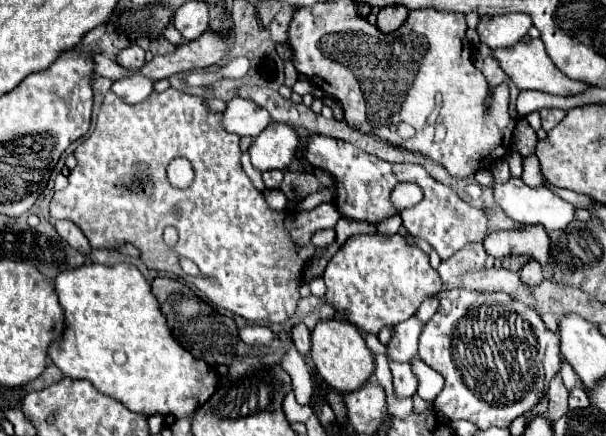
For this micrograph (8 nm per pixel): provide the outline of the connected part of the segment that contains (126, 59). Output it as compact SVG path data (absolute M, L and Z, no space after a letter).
M138 45L126 47L126 49L122 49L122 51L118 53L116 61L122 63L126 69L140 69L140 67L146 63L146 59L144 59L144 49L138 47Z

